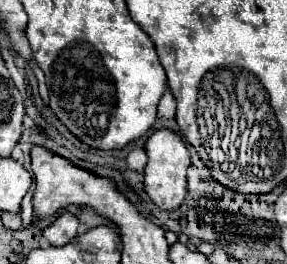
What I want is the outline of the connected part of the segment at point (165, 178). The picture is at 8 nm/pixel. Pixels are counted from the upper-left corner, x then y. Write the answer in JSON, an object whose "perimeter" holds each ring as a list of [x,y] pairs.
{"perimeter":[[[161,129],[161,131],[155,131],[147,143],[145,143],[145,151],[147,151],[147,165],[145,165],[145,181],[143,181],[143,187],[145,187],[145,193],[149,195],[149,199],[161,209],[161,211],[173,211],[177,209],[185,195],[187,195],[187,169],[191,165],[191,159],[189,159],[189,151],[187,151],[187,145],[183,143],[181,135],[169,131],[169,129]]]}

